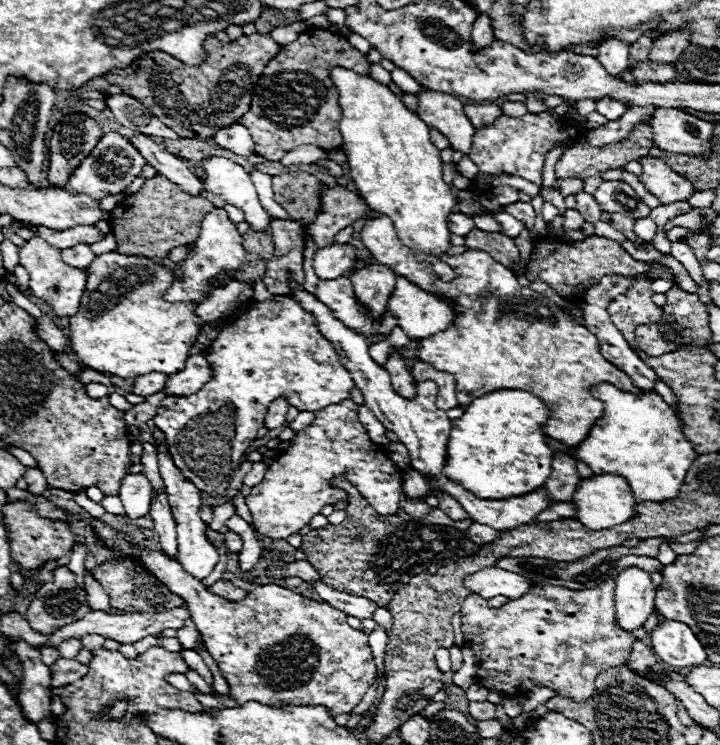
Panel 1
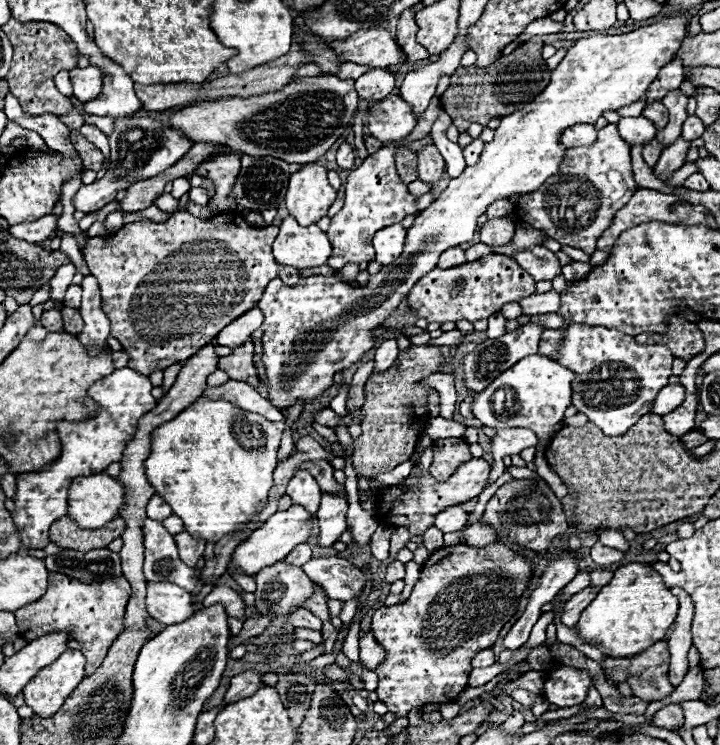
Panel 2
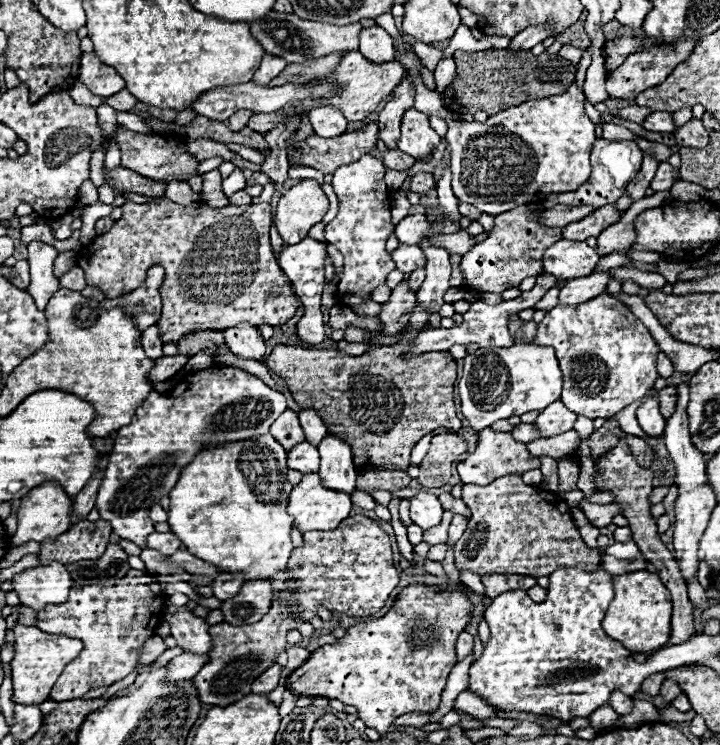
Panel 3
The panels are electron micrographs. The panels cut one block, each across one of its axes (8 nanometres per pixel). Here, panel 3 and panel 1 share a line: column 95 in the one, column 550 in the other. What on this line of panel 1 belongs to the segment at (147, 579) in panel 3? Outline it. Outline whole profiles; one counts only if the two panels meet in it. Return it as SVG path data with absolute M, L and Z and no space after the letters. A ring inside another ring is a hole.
M616 574L590 590L532 586L520 600L510 600L496 610L488 608L484 598L470 594L460 616L466 646L474 650L476 680L488 690L506 694L522 694L522 688L544 686L576 702L590 700L596 676L628 664L634 642L634 636L622 632L616 624L614 588Z

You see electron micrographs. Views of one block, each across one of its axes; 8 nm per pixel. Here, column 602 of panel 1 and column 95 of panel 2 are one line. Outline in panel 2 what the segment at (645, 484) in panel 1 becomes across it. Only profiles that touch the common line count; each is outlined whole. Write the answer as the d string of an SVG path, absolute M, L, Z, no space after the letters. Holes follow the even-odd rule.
M118 368L110 376L98 380L88 390L88 396L98 404L96 416L80 422L58 422L58 436L62 444L62 452L52 466L20 474L16 478L16 496L14 496L14 524L20 532L22 546L26 550L44 550L50 544L48 528L58 518L68 512L68 488L70 480L76 476L90 476L104 472L112 462L122 460L122 452L126 444L134 438L138 420L154 408L156 398L150 394L152 384L148 376L142 376L130 368Z

